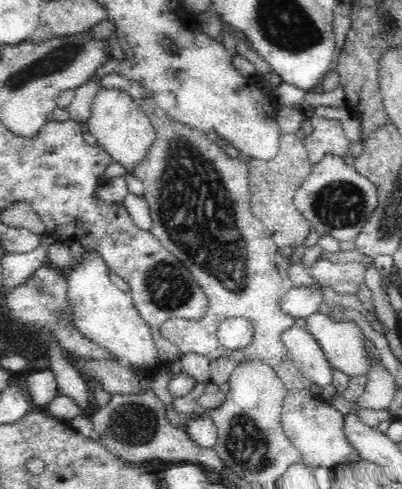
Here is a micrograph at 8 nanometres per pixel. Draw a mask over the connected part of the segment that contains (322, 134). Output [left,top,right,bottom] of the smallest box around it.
[303,116,353,166]

